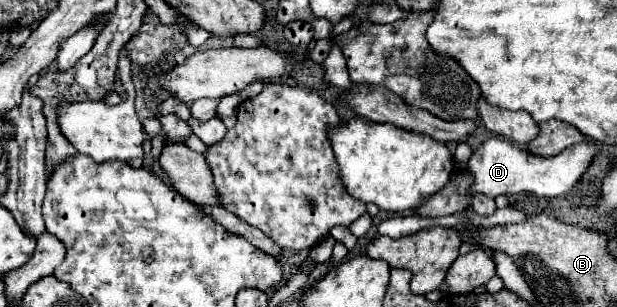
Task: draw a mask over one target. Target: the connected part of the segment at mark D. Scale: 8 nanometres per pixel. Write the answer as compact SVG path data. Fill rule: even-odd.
M489 137L485 145L475 149L467 165L467 169L475 177L471 193L485 193L489 197L497 197L499 193L501 195L531 193L539 197L561 197L567 191L571 191L573 185L581 179L581 175L587 171L593 157L597 155L597 151L599 151L597 143L581 141L569 149L563 149L559 155L539 157L523 147L513 145L503 137Z

